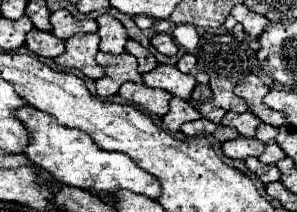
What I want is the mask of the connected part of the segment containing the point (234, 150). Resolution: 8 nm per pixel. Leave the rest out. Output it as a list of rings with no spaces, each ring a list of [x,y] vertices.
[[[238,137],[238,139],[222,143],[222,151],[230,159],[242,159],[244,161],[246,157],[260,157],[262,151],[264,151],[264,145],[258,139]]]

